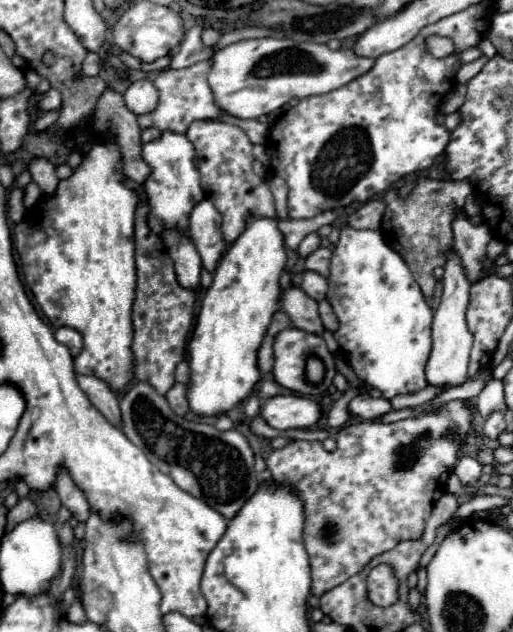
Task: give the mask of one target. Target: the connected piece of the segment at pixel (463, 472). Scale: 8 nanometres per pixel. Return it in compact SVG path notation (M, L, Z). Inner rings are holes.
M463 456L463 458L459 458L459 462L457 462L457 466L455 466L455 470L453 470L455 474L457 474L457 478L461 480L461 484L473 484L473 482L477 482L479 478L481 478L481 464L475 460L475 458L469 458L469 456Z

